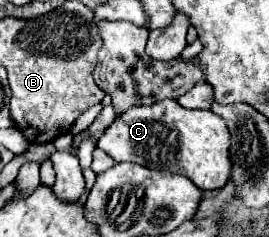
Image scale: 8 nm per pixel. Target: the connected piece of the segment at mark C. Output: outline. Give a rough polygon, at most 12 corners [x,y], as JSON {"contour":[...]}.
{"contour":[[176,99],[118,115],[114,161],[228,183],[226,121]]}

